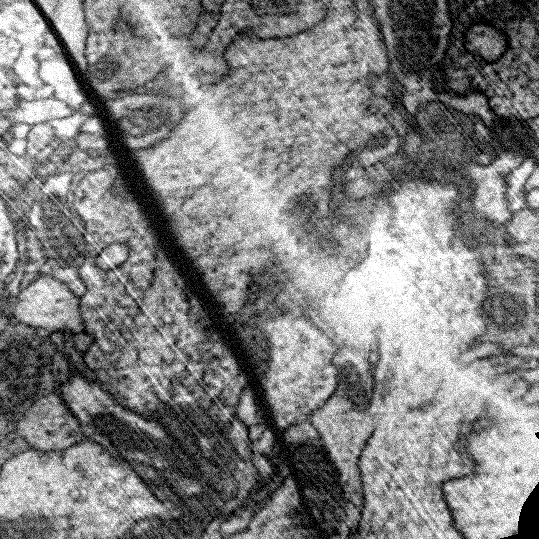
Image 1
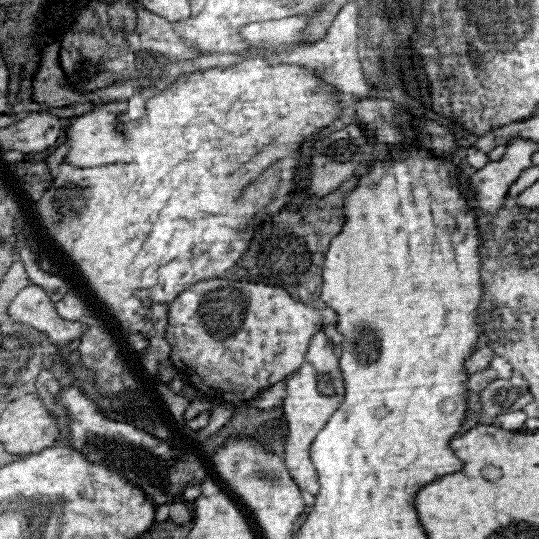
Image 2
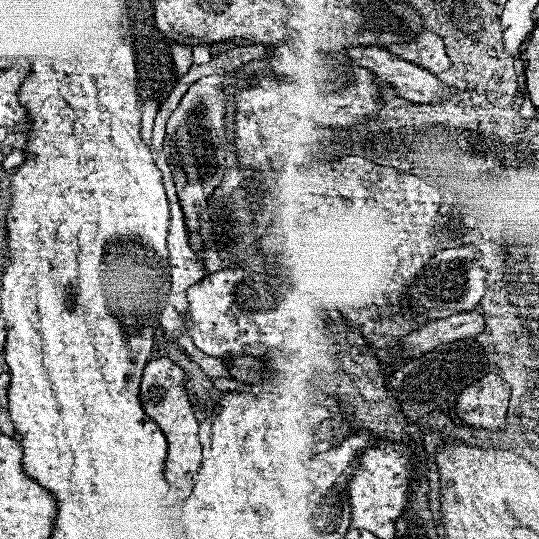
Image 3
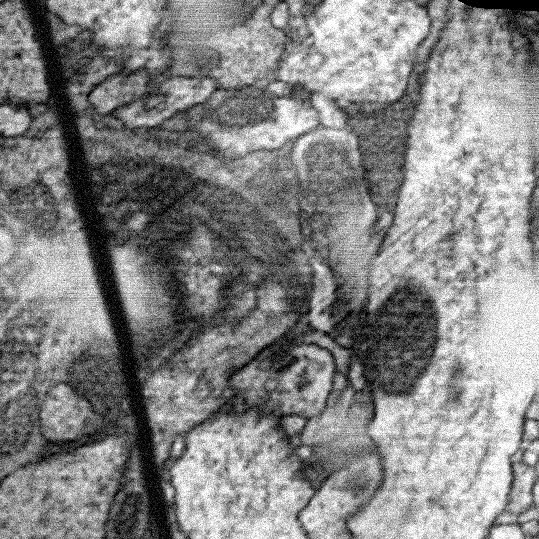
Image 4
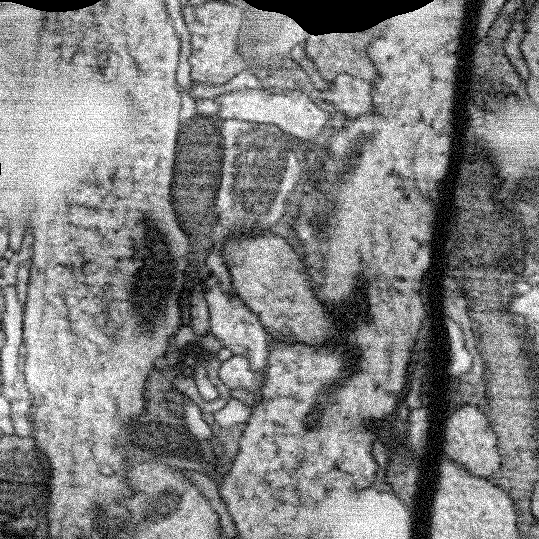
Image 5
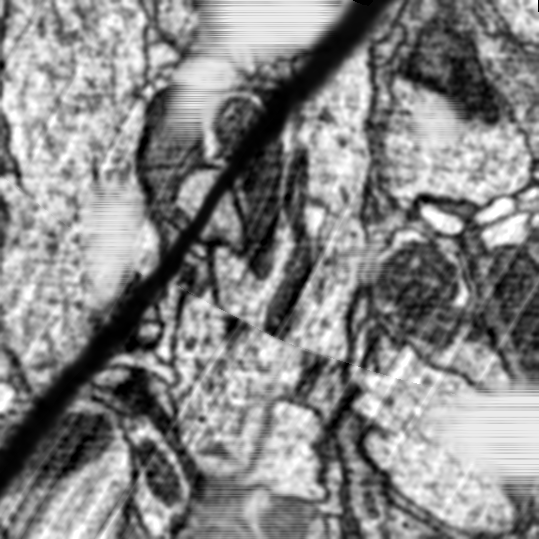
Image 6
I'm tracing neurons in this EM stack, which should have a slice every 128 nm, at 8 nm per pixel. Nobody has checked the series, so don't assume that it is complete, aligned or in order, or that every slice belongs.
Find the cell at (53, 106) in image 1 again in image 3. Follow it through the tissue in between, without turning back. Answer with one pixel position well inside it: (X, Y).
(415, 84)

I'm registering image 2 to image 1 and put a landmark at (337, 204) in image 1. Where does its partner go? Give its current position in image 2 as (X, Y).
(319, 186)

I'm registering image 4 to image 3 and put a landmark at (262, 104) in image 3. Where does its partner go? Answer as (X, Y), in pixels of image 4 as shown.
(275, 173)

